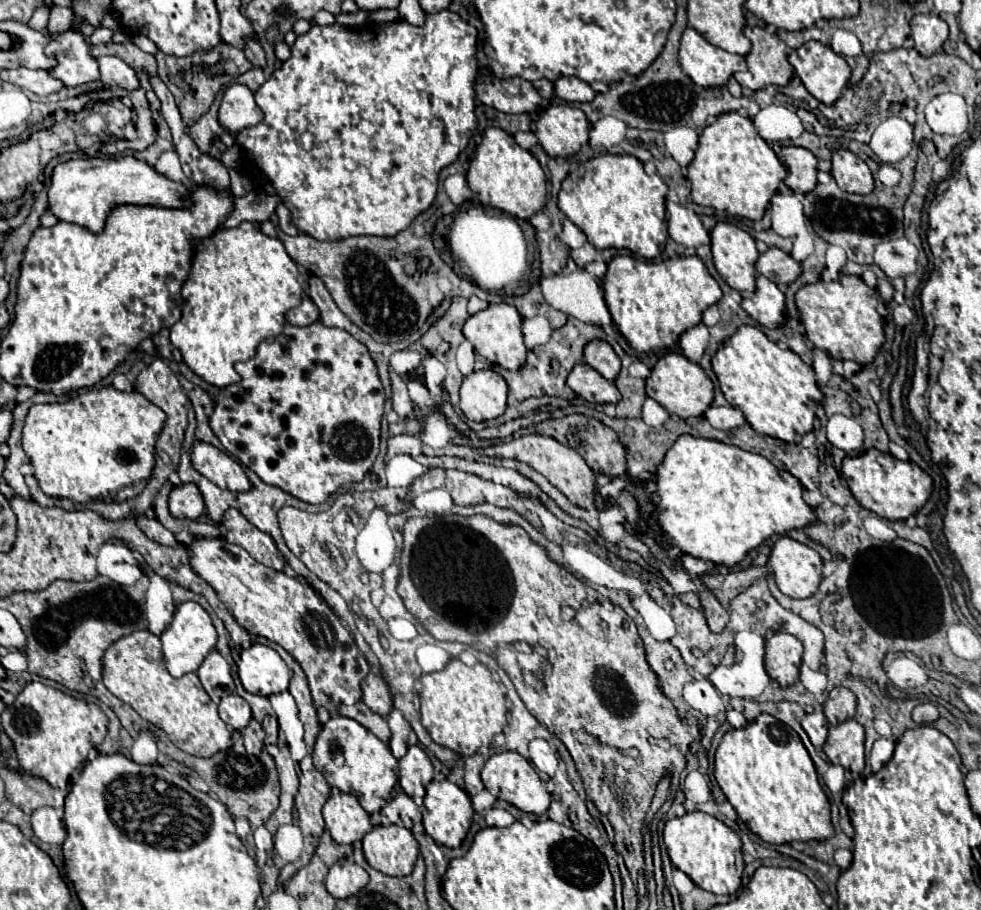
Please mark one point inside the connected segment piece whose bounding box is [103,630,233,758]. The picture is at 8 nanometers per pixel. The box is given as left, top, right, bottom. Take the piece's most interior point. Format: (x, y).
(133, 669)

